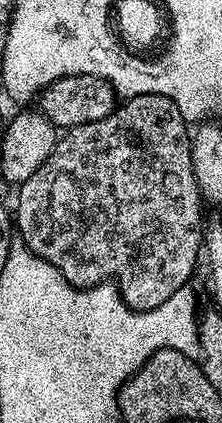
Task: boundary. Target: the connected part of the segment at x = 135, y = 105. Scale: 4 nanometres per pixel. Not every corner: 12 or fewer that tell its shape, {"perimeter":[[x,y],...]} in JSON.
{"perimeter":[[138,95],[69,128],[16,235],[134,311],[204,247],[187,119]]}

